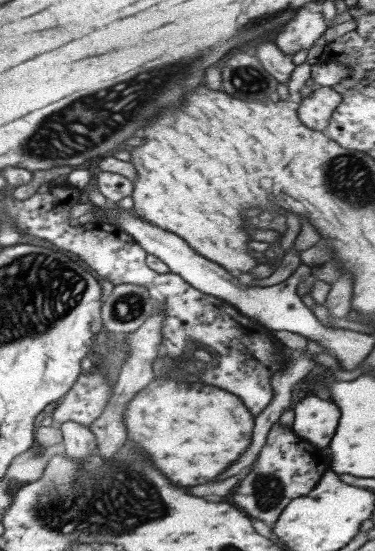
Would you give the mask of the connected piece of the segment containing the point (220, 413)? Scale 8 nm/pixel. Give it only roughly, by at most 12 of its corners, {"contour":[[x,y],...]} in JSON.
{"contour":[[153,380],[129,442],[177,486],[217,478],[251,442],[241,400]]}

